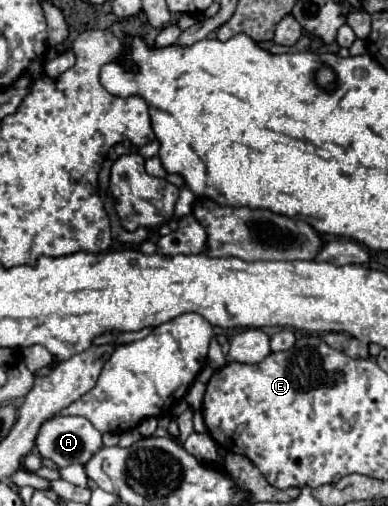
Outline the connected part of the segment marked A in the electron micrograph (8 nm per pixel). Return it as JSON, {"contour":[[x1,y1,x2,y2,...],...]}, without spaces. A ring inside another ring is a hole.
{"contour":[[55,416,51,420,47,420,39,434,37,434,37,448,41,452,43,458,53,460,59,468,71,466,71,464,85,464,89,462,89,458,103,448,101,442,101,432,87,420,81,416]]}

